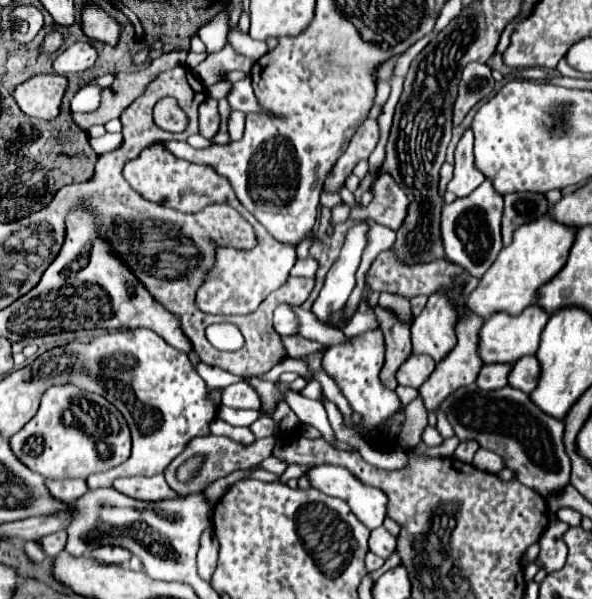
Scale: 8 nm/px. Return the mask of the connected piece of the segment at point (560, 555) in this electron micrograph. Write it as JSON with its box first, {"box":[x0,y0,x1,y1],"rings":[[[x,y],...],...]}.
{"box":[539,520,567,572],"rings":[[[557,520],[547,526],[539,540],[539,560],[545,564],[547,572],[555,572],[565,564],[567,558],[567,546],[563,542],[563,534],[567,532],[567,524]]]}

